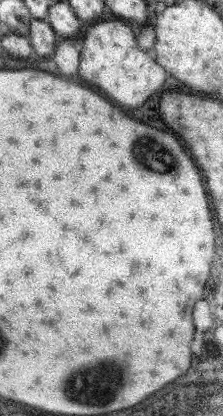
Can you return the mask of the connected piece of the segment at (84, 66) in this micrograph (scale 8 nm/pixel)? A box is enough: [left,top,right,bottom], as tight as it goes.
[79,19,167,108]

